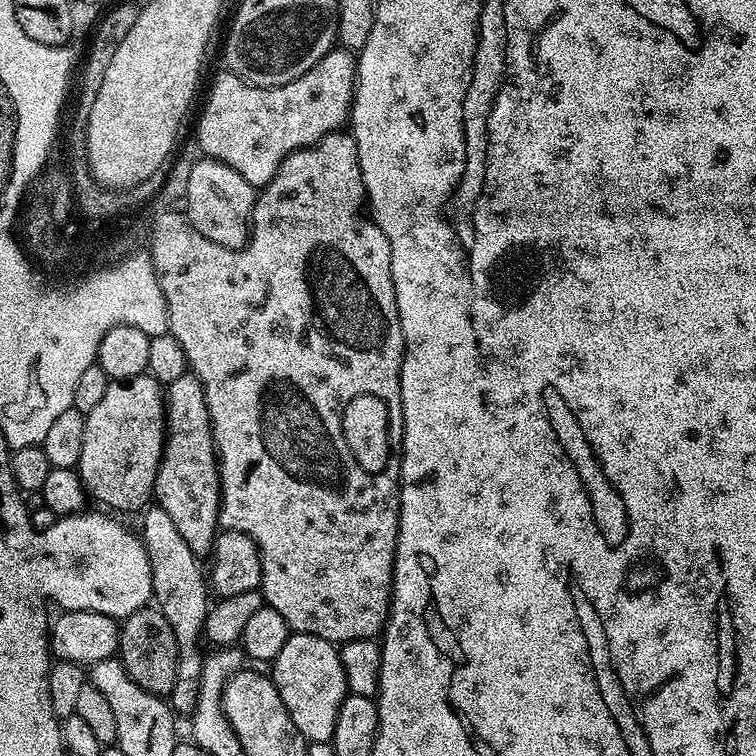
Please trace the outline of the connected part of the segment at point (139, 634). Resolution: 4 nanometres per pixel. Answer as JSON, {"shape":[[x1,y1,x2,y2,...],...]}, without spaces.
{"shape":[[140,608,134,614,123,617,120,624,120,664,146,690,155,696,171,697,174,682,178,678,178,642,170,622,160,613,159,608]]}

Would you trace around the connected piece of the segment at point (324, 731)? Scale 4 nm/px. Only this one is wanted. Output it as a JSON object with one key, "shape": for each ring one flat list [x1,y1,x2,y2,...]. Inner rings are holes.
{"shape":[[297,632,289,635,286,646,282,646,282,654,271,661,270,675,276,684,278,694,298,730,309,742,329,742,334,734,334,726,338,722,338,710,342,706,345,696,349,695,346,674,342,670,342,662,337,645,328,640,318,638,314,634]]}

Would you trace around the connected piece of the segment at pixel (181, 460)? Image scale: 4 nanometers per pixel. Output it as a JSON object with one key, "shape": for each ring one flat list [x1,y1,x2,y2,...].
{"shape":[[191,371,166,385,166,439,152,491,155,503,162,510,166,510,168,517,174,521,178,534,186,538,186,546,190,546,196,556,207,557,212,551,220,522,220,466,202,382,198,382,198,378]]}

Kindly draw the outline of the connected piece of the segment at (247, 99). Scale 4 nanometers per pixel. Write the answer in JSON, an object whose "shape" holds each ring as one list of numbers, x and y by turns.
{"shape":[[333,47,306,74,273,88,259,88,247,84,233,72,221,70,208,92,208,101,204,104,204,113,200,116,200,125,196,128,196,140,205,157,217,160,230,170,238,170,246,182,254,189,261,189,274,178,278,166,291,152,299,148,308,148,318,143,326,134,339,132,349,123,352,115,352,93,356,82,356,56,347,48]]}

